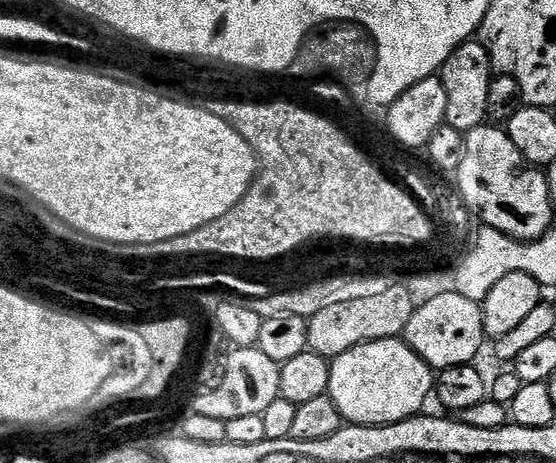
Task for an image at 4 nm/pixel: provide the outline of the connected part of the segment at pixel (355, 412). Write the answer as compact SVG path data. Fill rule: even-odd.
M394 338L391 340L372 340L370 344L360 344L351 350L347 350L341 356L336 357L329 366L329 391L328 395L335 402L335 406L339 410L342 421L348 422L353 426L384 426L386 424L398 424L401 420L410 419L422 411L421 408L425 404L425 399L430 399L431 393L435 388L435 372L430 368L425 359L418 352L414 352L404 339Z

